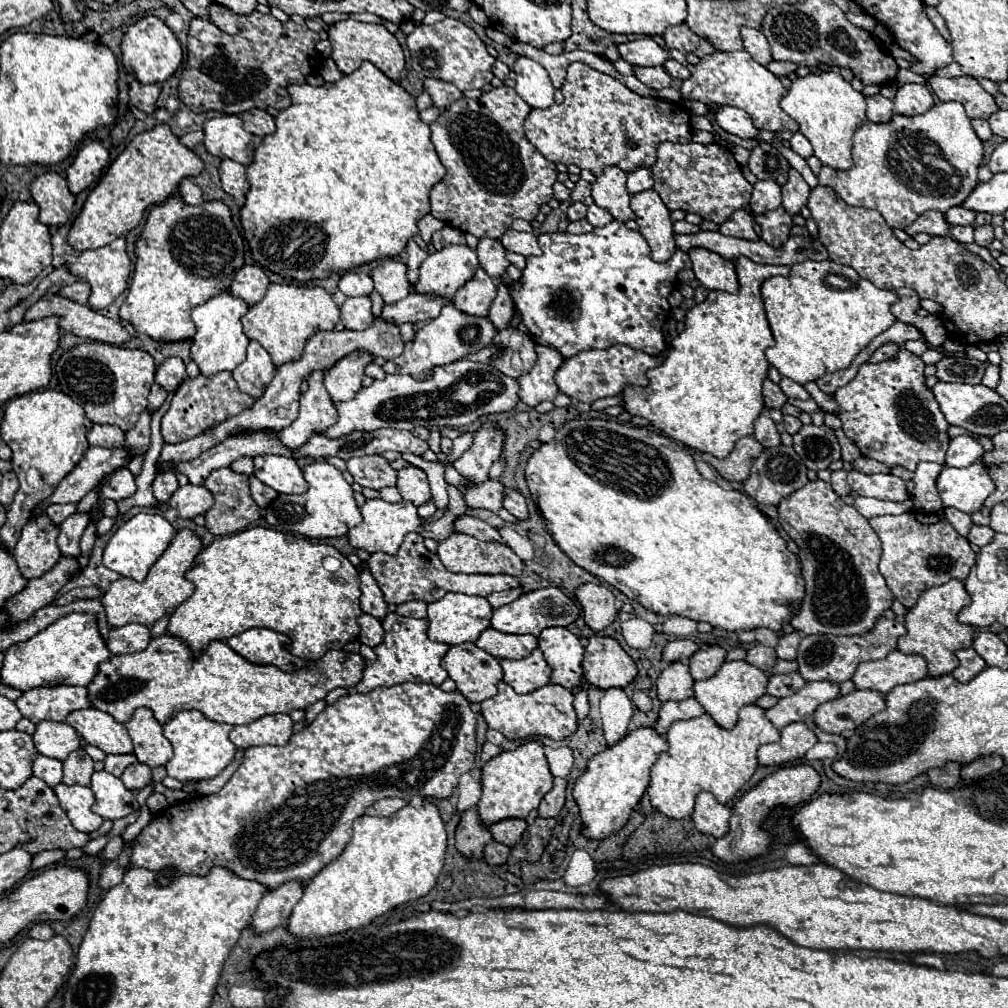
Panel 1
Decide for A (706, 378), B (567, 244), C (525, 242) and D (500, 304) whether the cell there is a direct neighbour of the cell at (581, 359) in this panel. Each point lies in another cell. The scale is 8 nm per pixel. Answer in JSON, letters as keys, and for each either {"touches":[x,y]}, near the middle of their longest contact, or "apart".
{"A":{"touches":[645,375]},"B":{"touches":[614,345]},"C":"apart","D":"apart"}

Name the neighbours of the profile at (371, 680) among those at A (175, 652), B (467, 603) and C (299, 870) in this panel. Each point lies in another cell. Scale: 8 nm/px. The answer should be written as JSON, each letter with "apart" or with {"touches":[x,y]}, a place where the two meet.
{"A":{"touches":[361,676]},"B":{"touches":[431,639]},"C":{"touches":[395,685]}}

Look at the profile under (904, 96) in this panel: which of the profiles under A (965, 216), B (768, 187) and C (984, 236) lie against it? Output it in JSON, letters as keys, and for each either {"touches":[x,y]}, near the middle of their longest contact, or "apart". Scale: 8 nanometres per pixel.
{"A":"apart","B":"apart","C":"apart"}

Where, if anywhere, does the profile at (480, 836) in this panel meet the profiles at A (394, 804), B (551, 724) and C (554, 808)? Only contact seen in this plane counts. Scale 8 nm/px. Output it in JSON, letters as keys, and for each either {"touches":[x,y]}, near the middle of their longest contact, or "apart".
{"A":"apart","B":"apart","C":"apart"}

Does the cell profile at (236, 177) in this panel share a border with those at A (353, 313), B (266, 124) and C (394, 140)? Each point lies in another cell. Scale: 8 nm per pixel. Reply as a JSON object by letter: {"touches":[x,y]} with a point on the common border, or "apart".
{"A":"apart","B":"apart","C":{"touches":[247,181]}}

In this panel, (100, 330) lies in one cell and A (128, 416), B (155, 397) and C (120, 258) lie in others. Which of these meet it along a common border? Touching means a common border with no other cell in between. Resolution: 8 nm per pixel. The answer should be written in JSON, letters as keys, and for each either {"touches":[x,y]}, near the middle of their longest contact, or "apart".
{"A":{"touches":[106,343]},"B":"apart","C":{"touches":[91,307]}}

